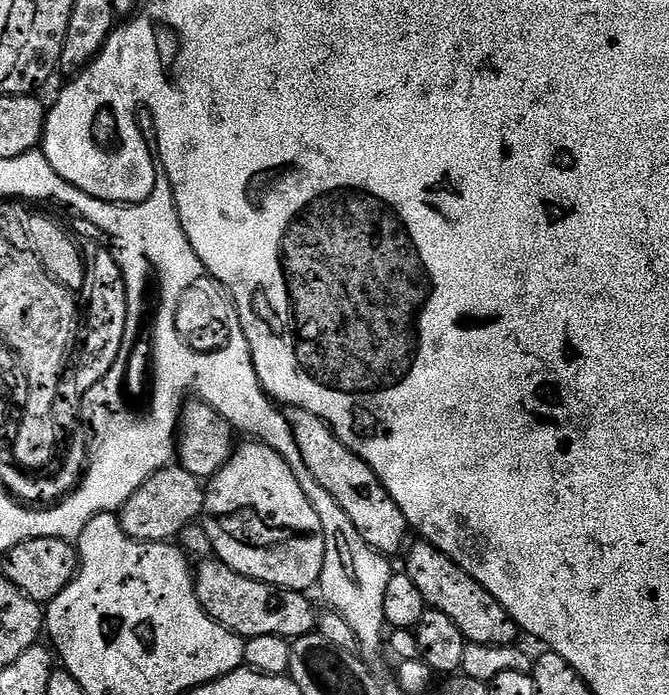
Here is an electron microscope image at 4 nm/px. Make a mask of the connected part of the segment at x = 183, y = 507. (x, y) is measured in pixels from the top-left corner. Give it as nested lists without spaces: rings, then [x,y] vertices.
[[[169,466],[158,470],[136,490],[118,515],[120,525],[132,540],[149,542],[172,542],[187,524],[199,521],[204,511],[205,485],[201,477],[190,474],[179,466]]]

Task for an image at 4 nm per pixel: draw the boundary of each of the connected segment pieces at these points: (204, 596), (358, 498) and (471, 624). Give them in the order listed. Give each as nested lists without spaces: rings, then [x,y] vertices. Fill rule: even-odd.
[[[215,558],[201,559],[194,575],[198,602],[202,602],[210,618],[214,618],[222,627],[228,628],[237,636],[247,638],[262,634],[278,634],[295,638],[310,636],[317,631],[318,608],[307,600],[309,597],[303,592],[275,588],[272,584],[246,578],[246,574],[230,570],[230,566]]]
[[[288,408],[286,415],[306,470],[310,470],[318,486],[322,486],[322,490],[326,490],[326,494],[330,494],[330,498],[334,498],[334,502],[338,502],[338,506],[346,510],[346,518],[354,522],[354,530],[358,530],[358,534],[362,534],[365,542],[376,552],[386,557],[395,557],[395,552],[403,553],[409,543],[410,529],[402,510],[396,505],[394,498],[390,498],[378,474],[374,474],[374,470],[370,470],[368,463],[358,458],[358,454],[342,446],[331,426],[321,416],[315,416],[310,414],[310,410],[301,408]]]
[[[416,542],[407,549],[408,565],[406,571],[414,586],[422,590],[422,598],[428,608],[437,608],[446,618],[454,618],[454,622],[462,630],[469,644],[516,644],[518,629],[514,621],[508,617],[506,610],[476,581],[455,564],[442,550],[433,544]]]

